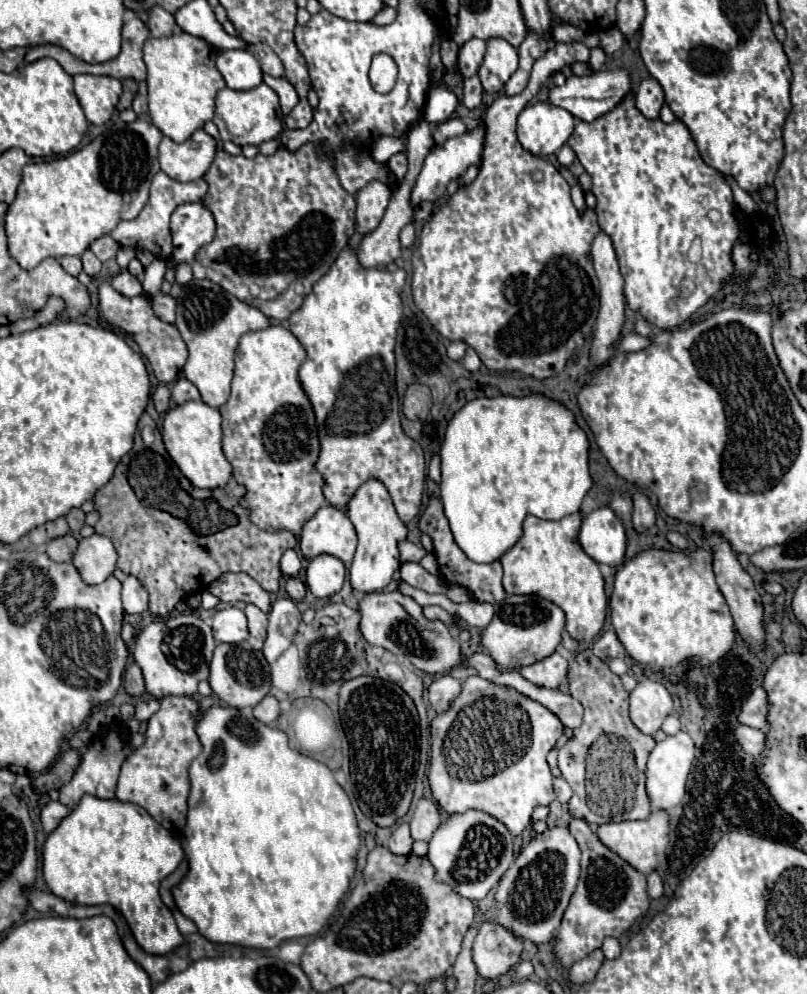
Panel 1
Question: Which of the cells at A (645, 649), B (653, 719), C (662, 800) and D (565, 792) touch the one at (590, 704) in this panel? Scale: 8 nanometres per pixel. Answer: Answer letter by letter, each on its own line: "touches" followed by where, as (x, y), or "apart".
A: apart
B: touches (633, 722)
C: touches (645, 776)
D: touches (570, 787)

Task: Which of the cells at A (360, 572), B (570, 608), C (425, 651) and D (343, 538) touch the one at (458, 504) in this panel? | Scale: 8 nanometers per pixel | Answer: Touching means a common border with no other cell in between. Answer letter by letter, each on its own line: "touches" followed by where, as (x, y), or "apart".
A: apart
B: touches (538, 517)
C: apart
D: apart

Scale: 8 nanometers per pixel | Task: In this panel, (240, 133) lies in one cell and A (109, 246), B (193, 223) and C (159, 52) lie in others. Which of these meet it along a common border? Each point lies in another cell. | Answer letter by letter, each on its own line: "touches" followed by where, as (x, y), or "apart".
A: apart
B: apart
C: touches (214, 101)

